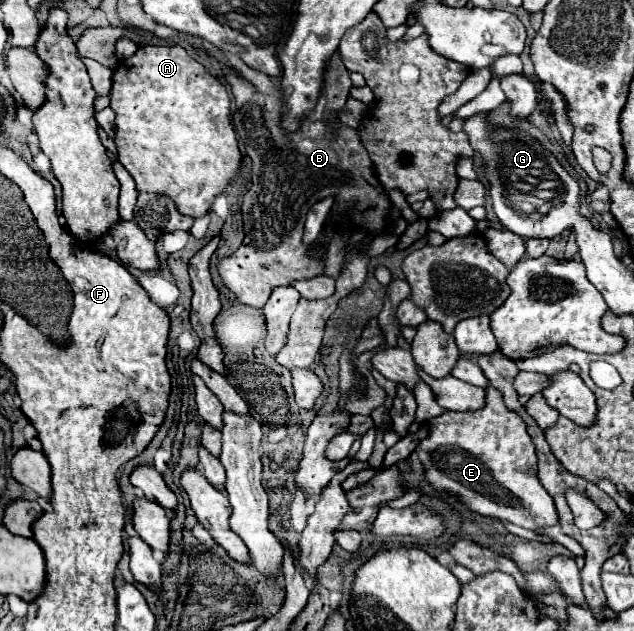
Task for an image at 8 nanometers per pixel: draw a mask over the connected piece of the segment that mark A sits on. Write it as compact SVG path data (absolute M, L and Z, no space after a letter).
M142 44L136 54L132 58L126 58L126 60L120 60L118 62L118 68L114 70L114 76L112 76L112 90L110 90L110 98L112 98L112 110L116 112L116 138L114 138L114 144L116 144L116 150L118 150L118 158L120 158L120 164L130 172L130 176L134 178L136 182L136 188L138 192L154 192L154 194L160 194L160 196L166 196L174 202L176 210L186 214L186 216L192 216L192 218L200 218L200 216L206 216L212 208L212 202L216 196L220 196L228 184L232 182L234 176L240 174L240 164L242 164L242 156L240 156L240 148L238 148L238 140L236 140L236 134L234 134L234 126L232 126L232 118L230 118L230 96L224 88L224 84L220 80L216 80L198 60L194 60L188 50L184 50L182 46L154 46L154 44Z

